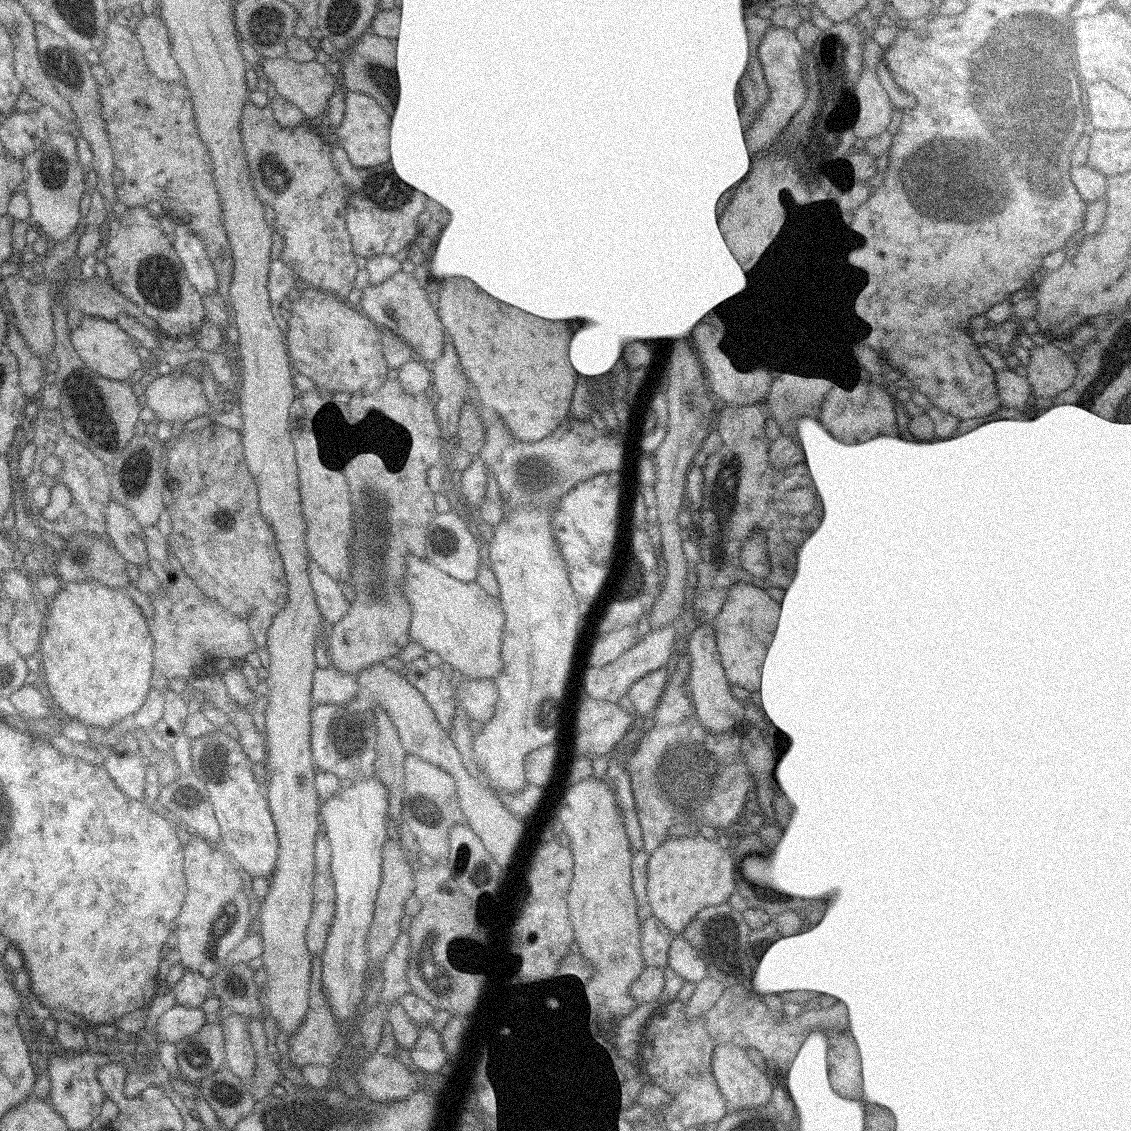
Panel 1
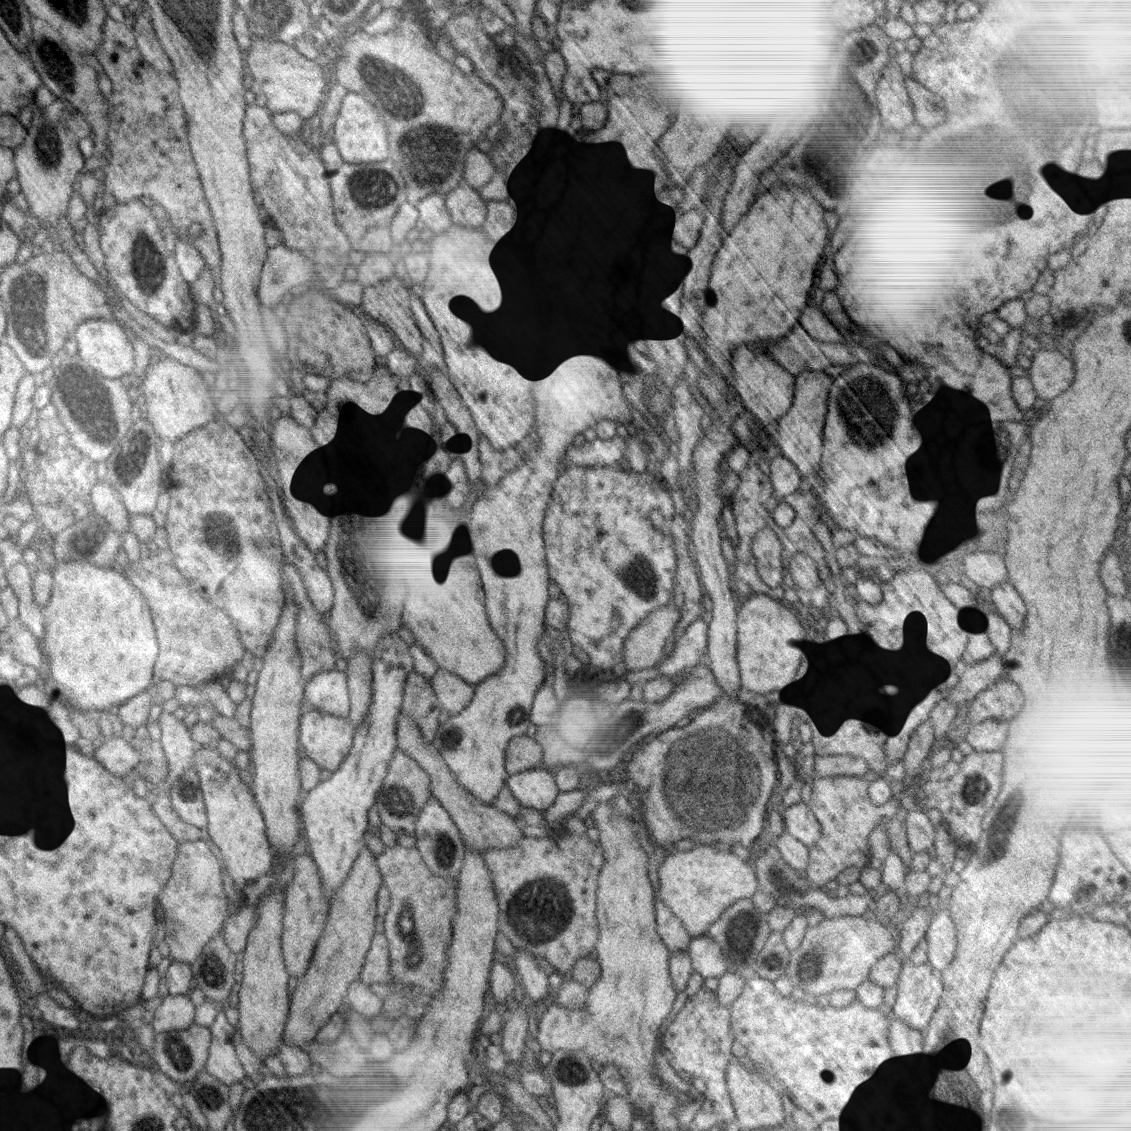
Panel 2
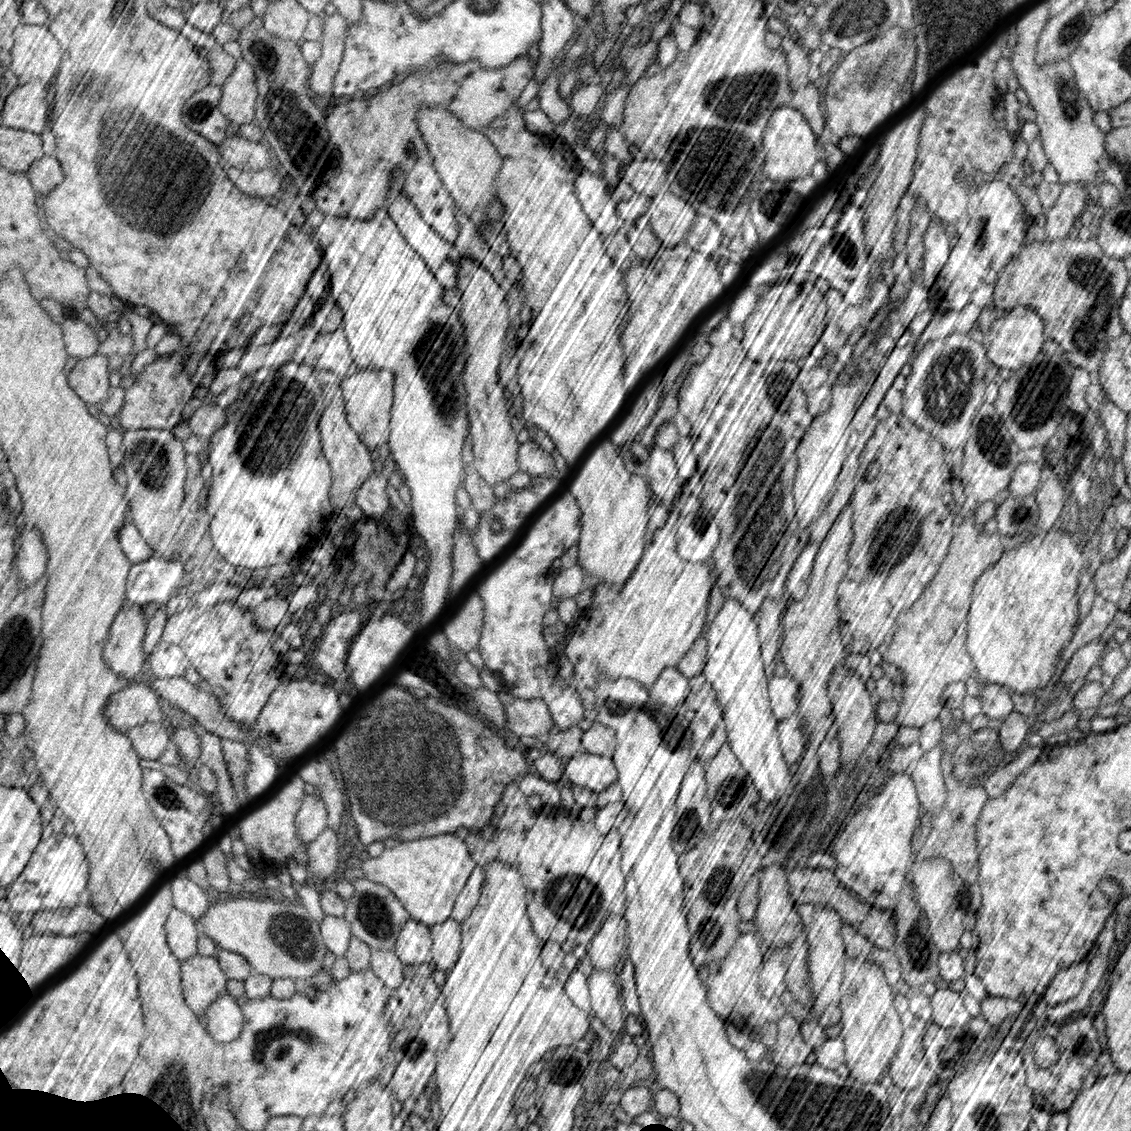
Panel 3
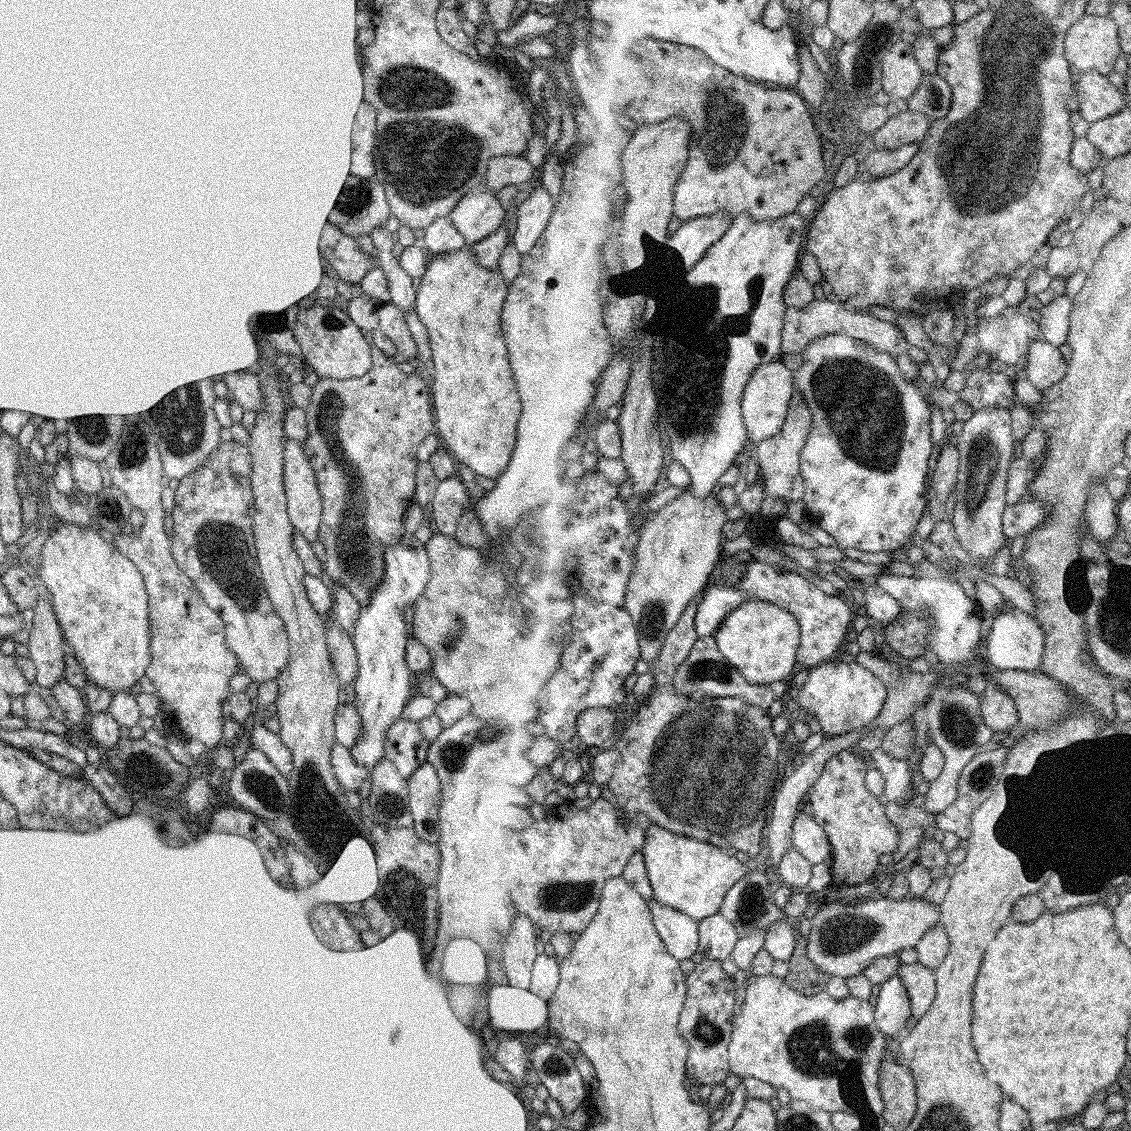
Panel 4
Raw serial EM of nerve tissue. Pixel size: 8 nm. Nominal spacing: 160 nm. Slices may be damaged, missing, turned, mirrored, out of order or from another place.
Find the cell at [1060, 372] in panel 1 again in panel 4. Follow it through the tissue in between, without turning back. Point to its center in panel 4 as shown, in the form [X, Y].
[1046, 366]

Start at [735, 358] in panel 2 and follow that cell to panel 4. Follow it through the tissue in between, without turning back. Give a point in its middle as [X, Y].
[768, 392]

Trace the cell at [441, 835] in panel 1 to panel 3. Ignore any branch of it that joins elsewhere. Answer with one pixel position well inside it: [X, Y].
[729, 791]

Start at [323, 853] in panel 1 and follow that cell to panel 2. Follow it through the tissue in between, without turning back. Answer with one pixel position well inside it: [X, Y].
[306, 908]

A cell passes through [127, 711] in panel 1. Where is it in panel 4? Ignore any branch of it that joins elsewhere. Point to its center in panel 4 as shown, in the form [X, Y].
[101, 602]

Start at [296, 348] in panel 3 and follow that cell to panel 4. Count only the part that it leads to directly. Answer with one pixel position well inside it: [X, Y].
[801, 326]

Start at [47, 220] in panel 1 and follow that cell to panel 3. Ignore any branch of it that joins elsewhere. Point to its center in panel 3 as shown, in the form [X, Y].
[1072, 143]

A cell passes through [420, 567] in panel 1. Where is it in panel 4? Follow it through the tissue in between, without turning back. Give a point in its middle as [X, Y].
[469, 619]

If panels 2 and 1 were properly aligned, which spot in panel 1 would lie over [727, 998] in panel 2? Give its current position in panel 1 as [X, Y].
[709, 993]

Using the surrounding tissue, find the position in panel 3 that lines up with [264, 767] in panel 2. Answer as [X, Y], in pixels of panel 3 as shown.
[860, 761]

